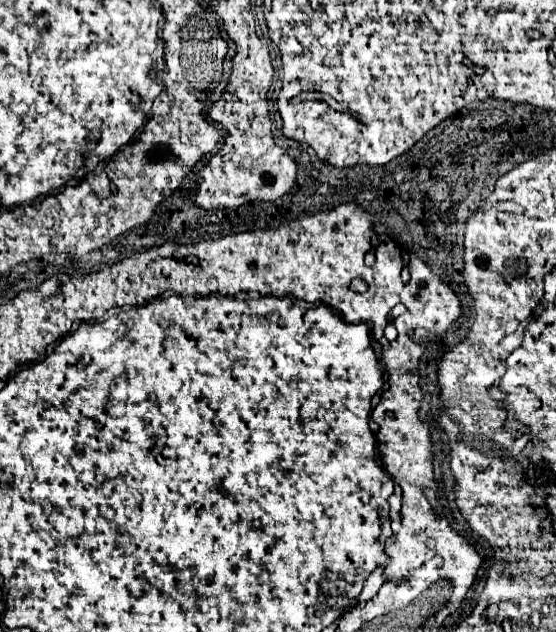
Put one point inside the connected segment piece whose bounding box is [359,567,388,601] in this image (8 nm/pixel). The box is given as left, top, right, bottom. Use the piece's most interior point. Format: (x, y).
(376, 579)

